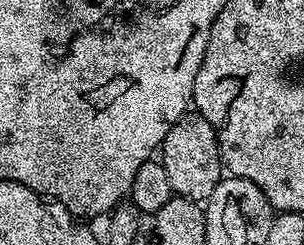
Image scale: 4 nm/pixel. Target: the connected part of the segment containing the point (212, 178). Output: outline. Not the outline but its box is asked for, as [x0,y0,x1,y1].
[160,111,224,203]

